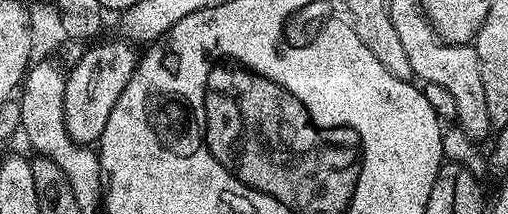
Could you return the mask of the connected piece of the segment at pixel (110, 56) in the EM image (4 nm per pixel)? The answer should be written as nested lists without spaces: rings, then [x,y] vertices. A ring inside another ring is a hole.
[[[116,38],[110,43],[94,42],[90,46],[94,47],[83,52],[73,68],[68,68],[63,89],[63,121],[71,141],[93,145],[100,140],[103,129],[107,129],[107,117],[111,117],[111,109],[115,109],[115,101],[119,101],[119,93],[127,89],[127,81],[131,81],[131,73],[135,73],[138,48],[124,38]]]

